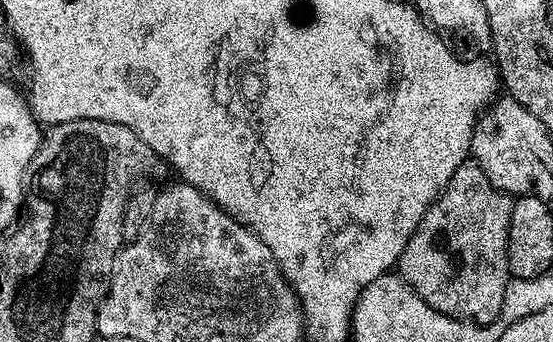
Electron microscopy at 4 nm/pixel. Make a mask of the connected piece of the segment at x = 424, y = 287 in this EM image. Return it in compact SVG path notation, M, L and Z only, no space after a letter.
M473 162L462 164L442 189L438 199L430 205L416 226L408 246L404 246L402 257L396 268L410 289L432 310L457 320L468 320L471 324L487 324L495 320L504 306L504 294L511 280L508 266L508 226L514 200L501 192Z

